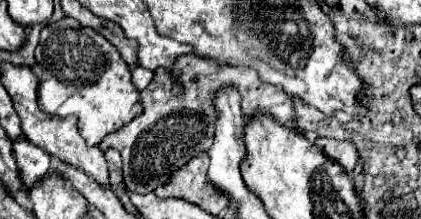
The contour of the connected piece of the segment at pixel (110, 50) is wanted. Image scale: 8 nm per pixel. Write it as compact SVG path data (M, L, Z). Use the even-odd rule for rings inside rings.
M73 18L47 24L41 30L35 60L41 70L39 82L59 86L55 92L41 86L39 104L51 108L53 112L49 114L53 116L79 116L79 132L87 144L97 146L107 134L123 128L141 114L141 98L131 82L129 64L121 58L117 48L93 28L85 28Z

